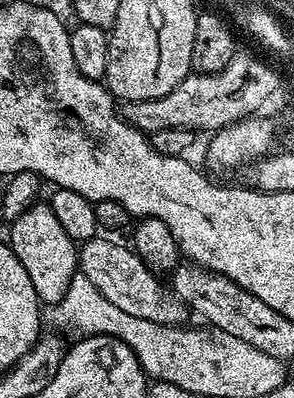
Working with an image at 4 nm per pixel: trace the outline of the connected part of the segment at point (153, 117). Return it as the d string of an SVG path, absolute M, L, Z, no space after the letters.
M236 55L228 63L228 67L220 71L191 72L190 76L176 83L176 87L172 87L168 95L160 95L160 99L127 101L121 106L120 112L127 123L147 135L165 131L168 127L180 127L191 131L199 131L198 129L217 131L262 111L258 109L267 107L275 86L275 77L271 76L271 72L256 56Z

